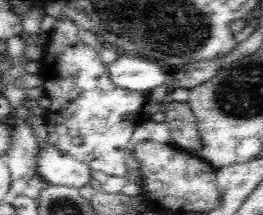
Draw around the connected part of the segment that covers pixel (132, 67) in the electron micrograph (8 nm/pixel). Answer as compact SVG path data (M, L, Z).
M122 54L107 67L114 84L124 90L138 91L144 95L169 82L169 70L132 55Z

